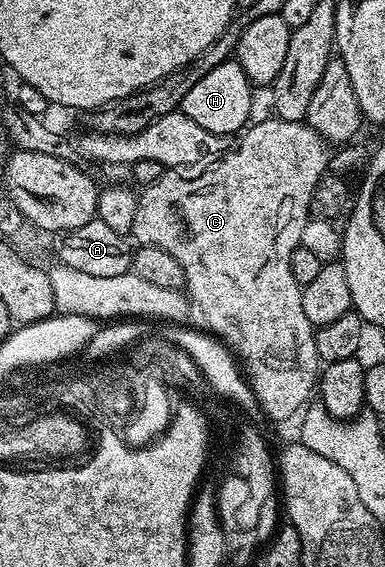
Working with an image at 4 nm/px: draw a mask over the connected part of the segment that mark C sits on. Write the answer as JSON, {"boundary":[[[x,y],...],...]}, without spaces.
{"boundary":[[[269,117],[269,119],[262,120],[261,123],[255,123],[253,122],[235,140],[237,143],[234,143],[231,149],[225,151],[219,159],[209,162],[203,169],[189,174],[192,175],[189,179],[184,176],[187,175],[184,173],[165,173],[161,179],[154,181],[154,185],[143,188],[139,192],[140,200],[138,209],[134,213],[131,238],[137,244],[145,247],[166,249],[166,253],[170,253],[170,257],[175,257],[178,265],[182,265],[186,294],[194,304],[195,310],[197,307],[204,314],[204,319],[208,322],[207,330],[236,356],[244,372],[244,377],[254,393],[257,408],[261,412],[264,410],[266,418],[280,423],[283,419],[294,418],[296,414],[297,418],[305,410],[306,404],[309,402],[307,399],[311,395],[313,398],[314,392],[317,390],[318,376],[322,370],[322,364],[316,352],[314,328],[310,321],[306,321],[306,312],[302,310],[302,288],[298,285],[298,281],[294,281],[294,273],[290,273],[290,257],[294,253],[294,249],[305,242],[304,230],[308,227],[308,219],[310,220],[312,194],[322,173],[328,168],[332,153],[326,140],[318,135],[313,127],[309,127],[307,122],[299,123],[298,121]]]}

